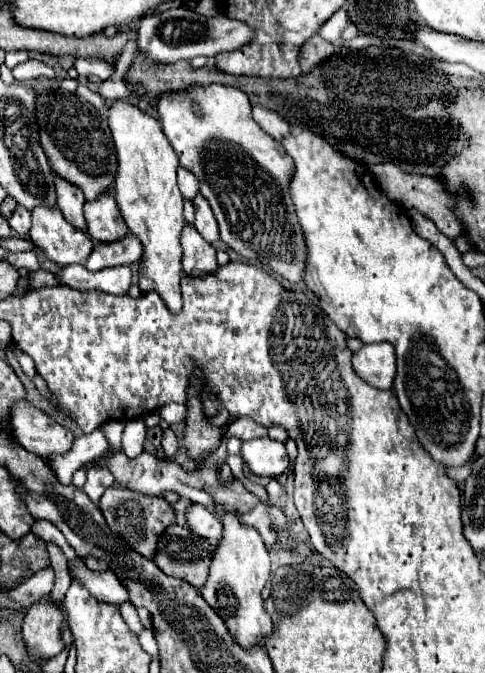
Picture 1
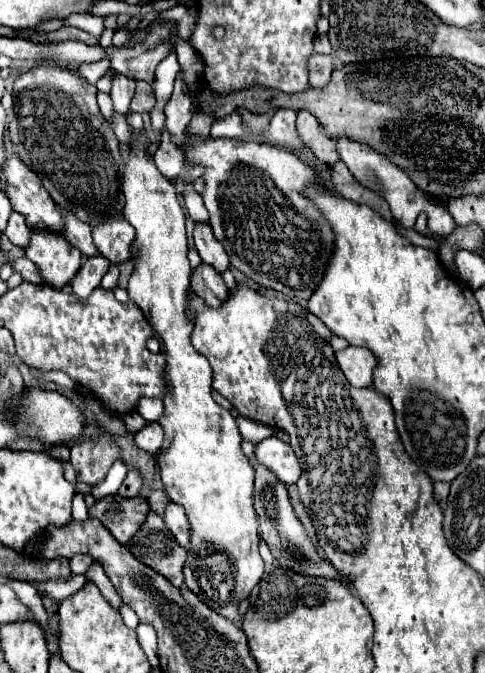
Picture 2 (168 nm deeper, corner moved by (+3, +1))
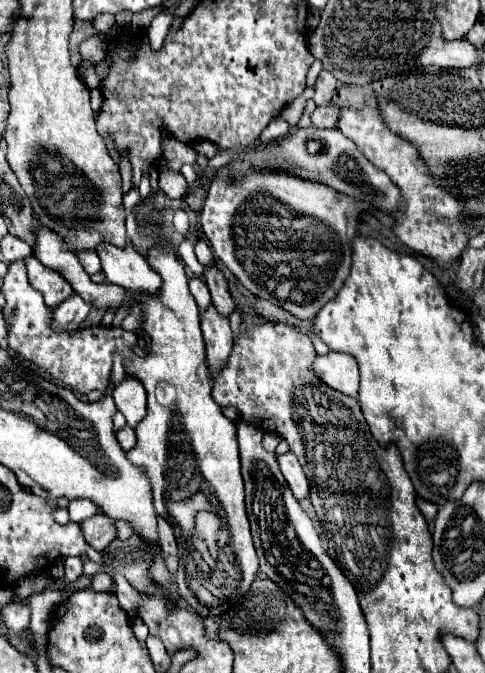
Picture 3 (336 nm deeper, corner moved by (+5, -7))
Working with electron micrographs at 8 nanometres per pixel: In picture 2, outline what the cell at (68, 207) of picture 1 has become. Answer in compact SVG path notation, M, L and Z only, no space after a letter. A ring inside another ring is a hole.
M63 212L65 216L65 238L69 244L73 244L83 256L93 256L99 254L93 238L91 238L91 226L79 222L71 212Z

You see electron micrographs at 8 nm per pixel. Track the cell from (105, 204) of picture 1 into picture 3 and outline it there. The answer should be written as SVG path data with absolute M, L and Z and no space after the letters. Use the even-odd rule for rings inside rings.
M101 242L97 246L97 254L101 258L107 282L133 290L137 294L139 292L153 294L159 290L161 286L159 274L153 268L149 268L147 260L139 252L135 252L131 244L127 244L125 248L117 248L113 244Z

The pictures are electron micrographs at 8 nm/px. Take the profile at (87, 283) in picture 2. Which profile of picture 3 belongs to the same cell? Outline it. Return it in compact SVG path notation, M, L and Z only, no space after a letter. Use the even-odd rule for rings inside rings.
M71 294L65 302L61 302L55 308L55 328L67 330L67 332L81 328L89 310L91 310L91 304L87 304L87 300L83 300L79 294Z

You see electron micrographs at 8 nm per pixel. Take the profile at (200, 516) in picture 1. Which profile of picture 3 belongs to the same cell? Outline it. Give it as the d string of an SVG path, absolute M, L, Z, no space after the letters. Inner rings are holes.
M159 516L157 532L159 532L159 542L161 542L161 548L163 548L163 554L165 556L177 556L177 540L175 540L173 528L163 516Z

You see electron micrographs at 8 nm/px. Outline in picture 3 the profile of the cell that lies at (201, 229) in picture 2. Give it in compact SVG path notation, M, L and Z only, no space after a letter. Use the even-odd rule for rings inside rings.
M213 264L213 266L205 266L203 278L205 278L205 284L211 292L211 300L213 300L215 308L219 308L219 312L229 316L235 308L235 302L229 294L229 280L225 278L225 274L219 270L217 264Z

